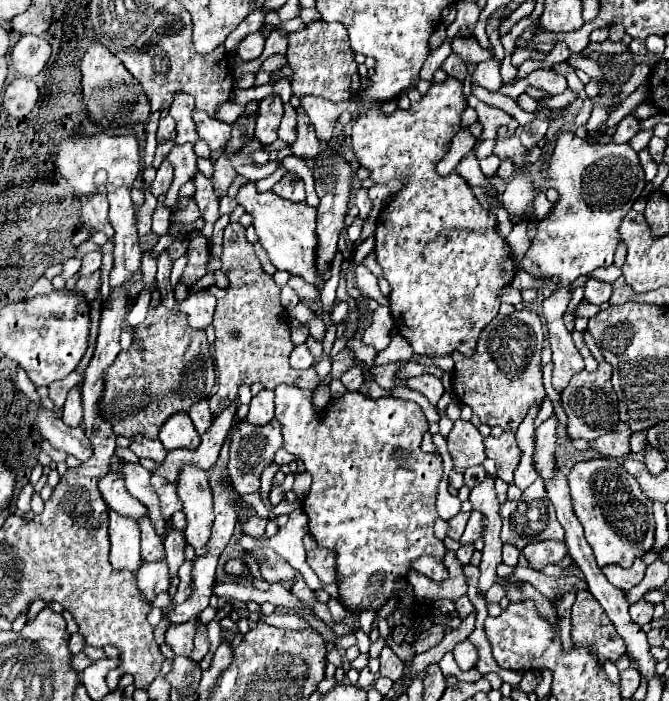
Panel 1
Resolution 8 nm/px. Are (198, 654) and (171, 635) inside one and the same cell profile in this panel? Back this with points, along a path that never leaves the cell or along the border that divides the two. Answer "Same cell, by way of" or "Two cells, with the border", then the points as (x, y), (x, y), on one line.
Two cells, with the border (191, 657), (194, 649), (193, 639), (195, 639), (195, 631), (198, 627), (198, 624), (200, 623)

